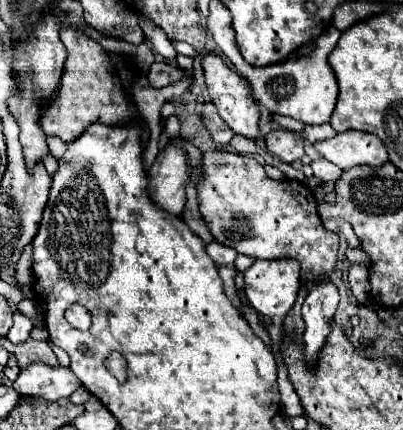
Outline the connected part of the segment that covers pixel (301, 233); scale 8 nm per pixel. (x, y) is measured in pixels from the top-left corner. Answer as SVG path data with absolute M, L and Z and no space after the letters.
M220 150L204 152L202 172L204 178L198 180L196 184L198 204L200 204L200 214L208 224L210 234L214 236L216 242L238 250L238 254L254 258L286 258L286 256L296 258L302 268L312 268L310 272L302 274L302 282L314 282L324 274L330 276L338 260L338 236L322 226L322 220L318 216L316 196L304 182L270 180L264 168L254 158L220 152Z

